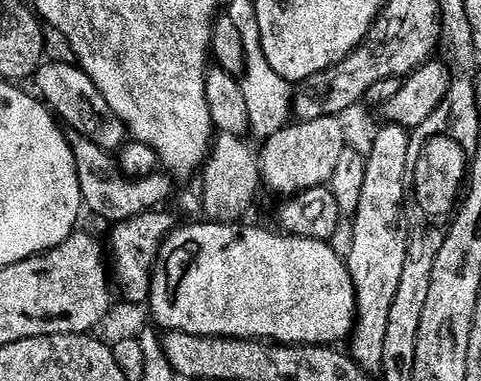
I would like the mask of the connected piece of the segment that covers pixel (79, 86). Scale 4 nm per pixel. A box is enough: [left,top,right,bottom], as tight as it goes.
[34,62,129,154]

